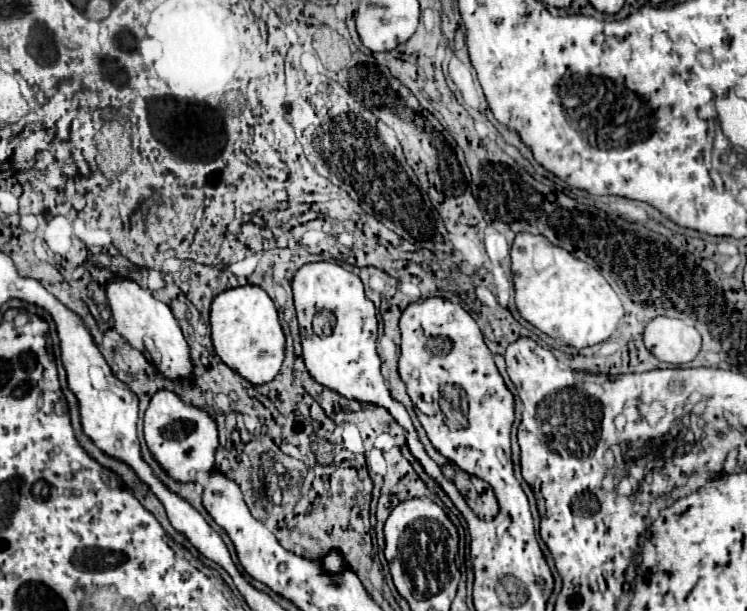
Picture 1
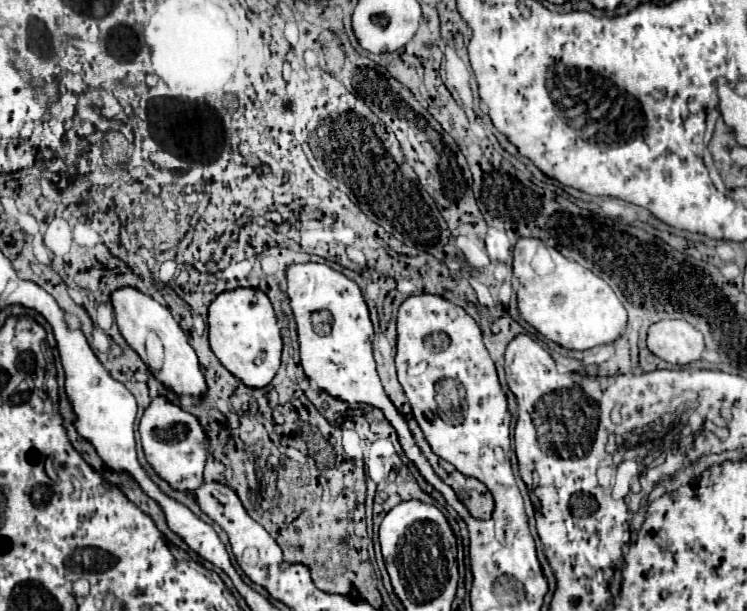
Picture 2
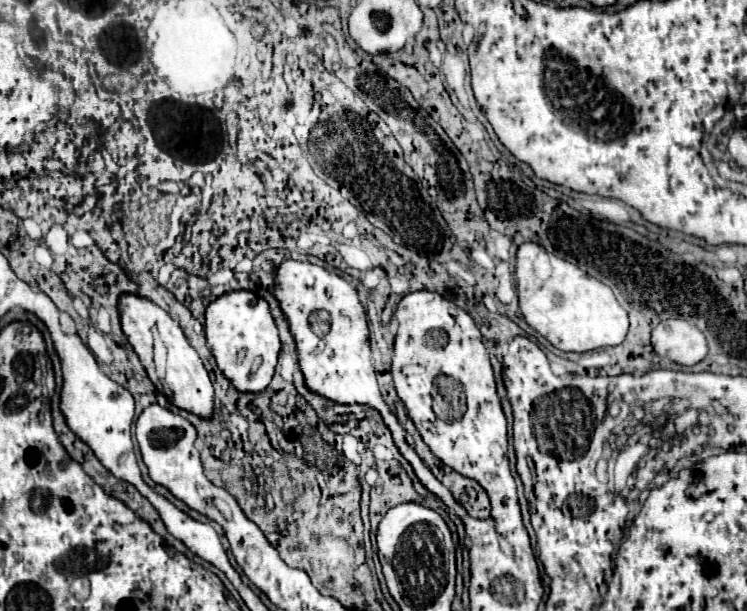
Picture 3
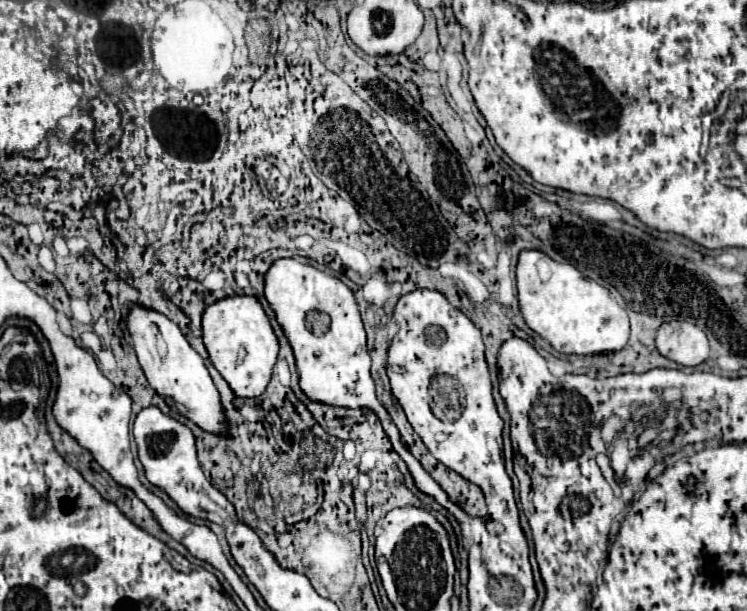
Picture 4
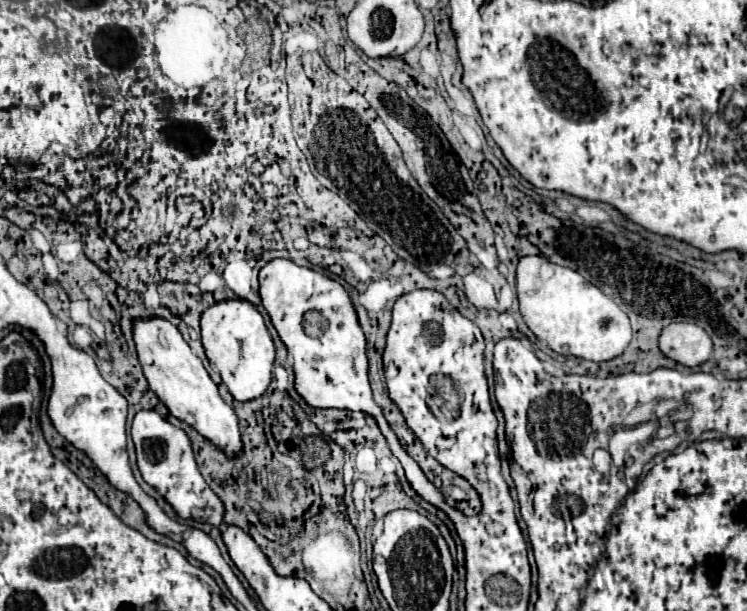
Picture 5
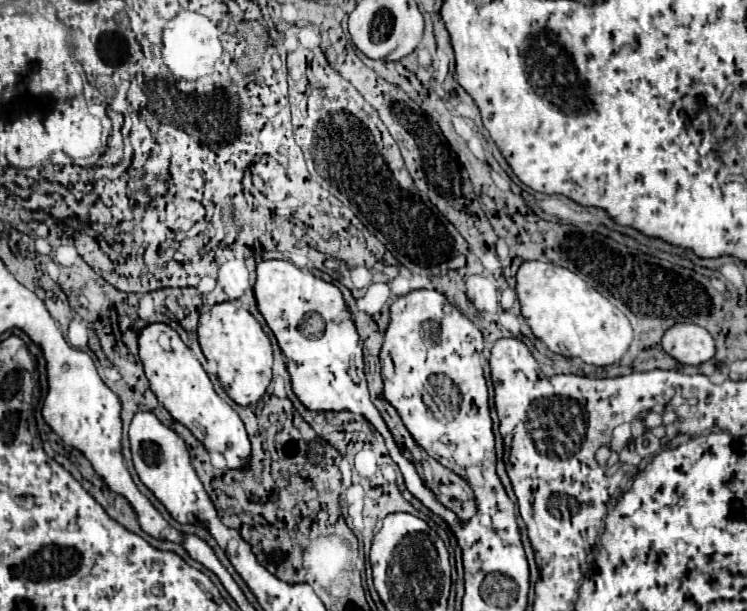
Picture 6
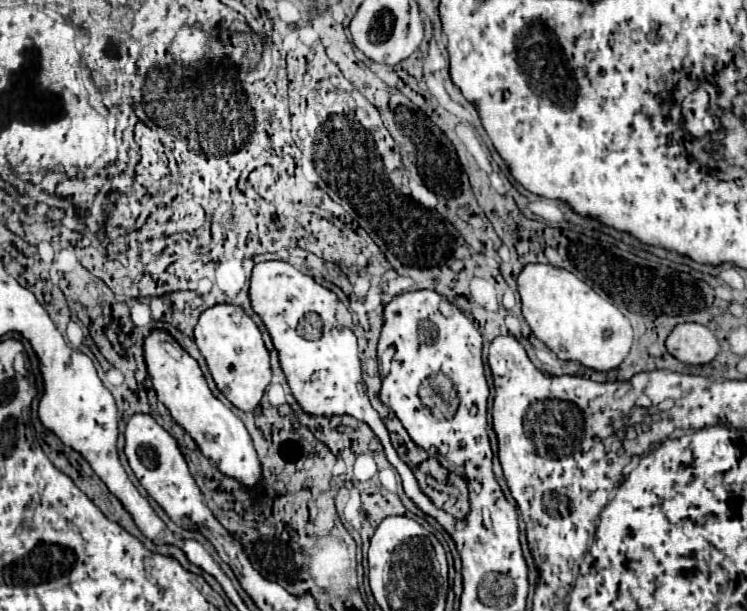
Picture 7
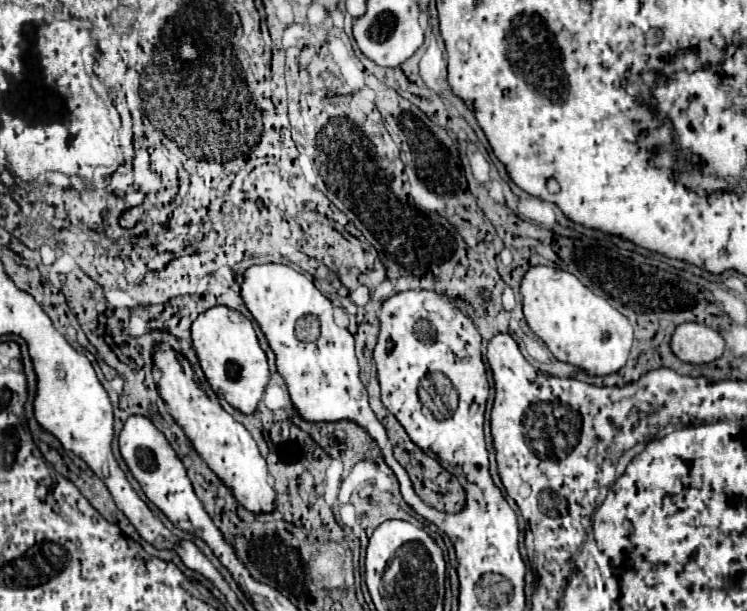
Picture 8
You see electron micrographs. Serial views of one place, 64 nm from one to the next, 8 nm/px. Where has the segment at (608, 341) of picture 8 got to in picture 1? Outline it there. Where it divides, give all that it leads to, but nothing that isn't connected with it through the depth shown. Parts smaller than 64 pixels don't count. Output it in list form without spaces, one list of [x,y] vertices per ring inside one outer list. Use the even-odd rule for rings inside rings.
[[[520,232],[512,242],[510,254],[516,306],[524,320],[574,348],[594,346],[614,336],[624,316],[624,308],[618,294],[594,266],[570,256],[568,250],[550,244],[542,234]]]

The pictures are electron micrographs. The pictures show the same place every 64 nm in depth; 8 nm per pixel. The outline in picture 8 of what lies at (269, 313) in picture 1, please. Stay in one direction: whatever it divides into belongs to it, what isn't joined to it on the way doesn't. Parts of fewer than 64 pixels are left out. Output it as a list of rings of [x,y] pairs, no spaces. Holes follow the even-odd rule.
[[[214,306],[202,312],[192,324],[192,342],[214,392],[236,410],[252,414],[270,380],[268,358],[258,344],[252,322],[238,310],[228,306]]]

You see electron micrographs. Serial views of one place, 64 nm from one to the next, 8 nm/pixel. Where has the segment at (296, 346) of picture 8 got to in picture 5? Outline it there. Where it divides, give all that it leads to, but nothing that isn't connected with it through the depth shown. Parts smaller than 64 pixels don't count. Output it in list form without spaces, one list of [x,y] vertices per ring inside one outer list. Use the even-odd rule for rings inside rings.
[[[272,260],[260,270],[260,296],[262,304],[270,316],[302,316],[302,360],[294,360],[296,390],[312,408],[340,408],[340,410],[362,410],[376,418],[382,434],[386,436],[392,454],[402,462],[406,478],[412,488],[436,508],[442,508],[456,528],[502,528],[502,524],[482,524],[482,514],[462,516],[462,512],[452,512],[438,488],[424,476],[420,466],[406,454],[400,446],[394,430],[386,422],[382,408],[372,398],[372,388],[368,382],[368,358],[366,358],[366,338],[360,330],[360,322],[352,300],[344,286],[322,272],[306,266],[298,266],[292,260]]]

